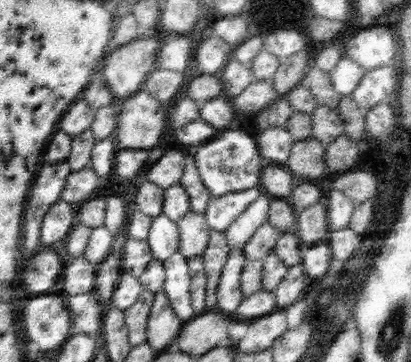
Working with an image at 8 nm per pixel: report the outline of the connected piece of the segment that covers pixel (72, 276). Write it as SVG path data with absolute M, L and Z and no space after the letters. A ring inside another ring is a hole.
M83 255L67 260L60 281L65 285L67 295L72 296L93 291L95 280L96 266Z

